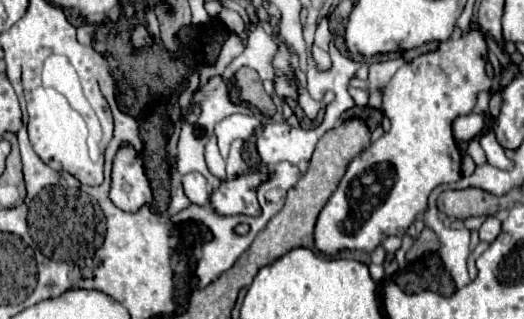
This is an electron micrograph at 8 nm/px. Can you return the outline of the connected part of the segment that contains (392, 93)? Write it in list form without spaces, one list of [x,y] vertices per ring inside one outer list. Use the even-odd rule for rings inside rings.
[[[470,28],[466,34],[462,34],[462,38],[440,42],[434,52],[426,52],[410,60],[394,74],[394,78],[384,88],[384,100],[382,100],[382,110],[388,116],[392,128],[388,134],[372,142],[350,162],[336,192],[322,208],[314,230],[314,242],[320,252],[336,254],[344,248],[364,250],[368,254],[374,252],[386,236],[390,234],[402,236],[408,230],[408,226],[416,220],[416,216],[426,210],[428,196],[438,184],[456,182],[458,178],[462,178],[460,152],[452,136],[452,122],[458,116],[470,114],[476,104],[478,92],[488,90],[486,72],[484,72],[486,62],[488,62],[486,38],[480,30]]]

